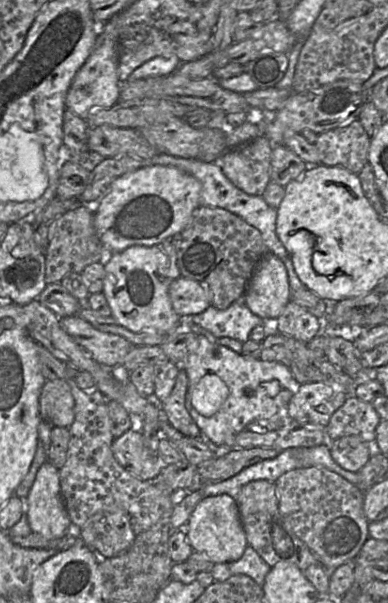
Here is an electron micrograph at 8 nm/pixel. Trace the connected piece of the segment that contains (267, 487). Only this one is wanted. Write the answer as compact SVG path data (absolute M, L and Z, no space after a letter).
M255 480L244 485L238 495L237 504L247 543L271 567L279 562L296 565L302 571L319 561L309 547L300 540L279 512L276 486L267 480Z

